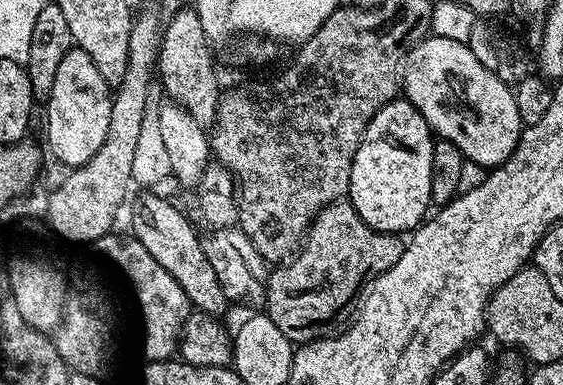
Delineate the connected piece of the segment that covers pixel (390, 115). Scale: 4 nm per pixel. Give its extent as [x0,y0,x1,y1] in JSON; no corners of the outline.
[348,97,436,236]

